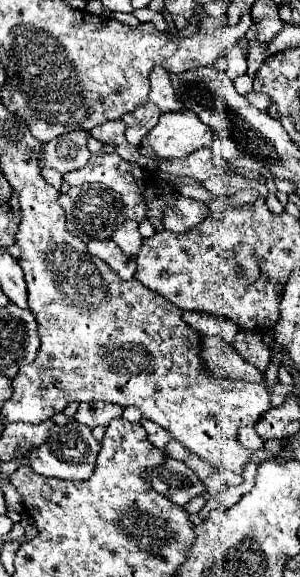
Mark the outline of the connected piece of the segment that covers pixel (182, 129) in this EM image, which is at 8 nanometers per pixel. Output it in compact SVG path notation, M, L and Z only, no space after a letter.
M190 110L162 114L158 124L140 140L140 148L150 148L158 158L182 158L198 148L212 146L214 132Z

